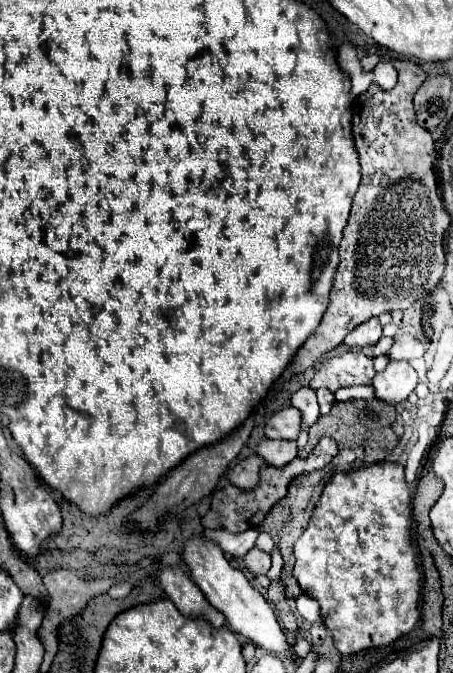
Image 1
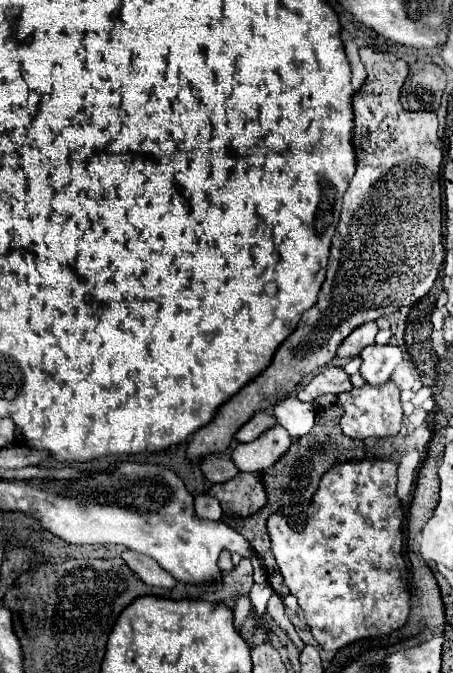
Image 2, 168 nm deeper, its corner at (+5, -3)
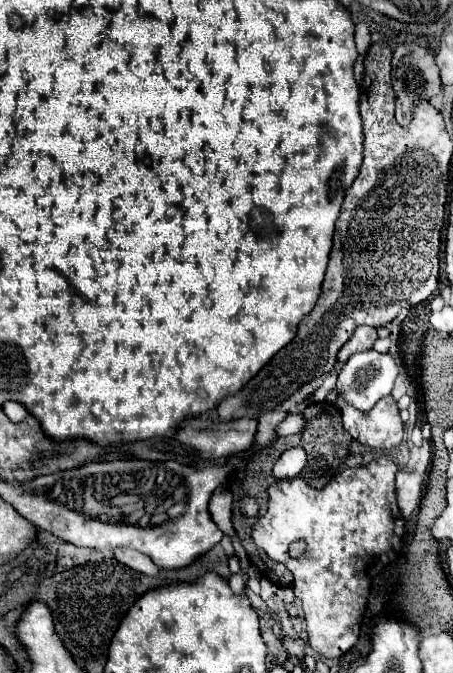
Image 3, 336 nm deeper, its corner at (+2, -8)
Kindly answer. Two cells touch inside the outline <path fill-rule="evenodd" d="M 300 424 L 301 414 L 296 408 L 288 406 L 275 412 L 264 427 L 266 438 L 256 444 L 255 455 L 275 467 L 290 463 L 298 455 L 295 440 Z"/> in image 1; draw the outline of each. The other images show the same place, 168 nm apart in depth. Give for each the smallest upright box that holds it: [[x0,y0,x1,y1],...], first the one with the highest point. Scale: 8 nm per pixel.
[[264,406,301,440],[255,438,298,467]]

